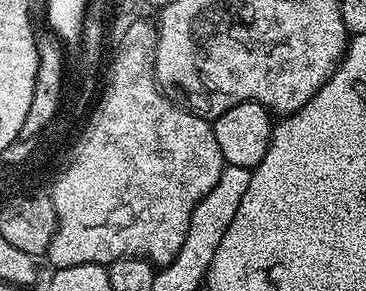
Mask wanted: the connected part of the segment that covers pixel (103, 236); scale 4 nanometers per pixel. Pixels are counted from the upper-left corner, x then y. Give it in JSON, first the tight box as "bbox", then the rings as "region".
{"bbox":[47,21,226,270],"region":[[[133,21],[125,29],[125,34],[121,40],[116,42],[116,47],[120,50],[120,56],[117,56],[116,68],[113,68],[112,86],[108,89],[108,96],[105,97],[104,104],[101,105],[100,112],[93,119],[89,132],[85,134],[84,141],[77,149],[76,160],[73,160],[72,168],[53,190],[53,207],[57,216],[57,230],[51,239],[47,250],[47,258],[53,264],[54,270],[63,267],[75,267],[79,263],[95,263],[96,265],[108,266],[113,261],[118,261],[121,257],[144,257],[153,262],[154,266],[169,265],[175,255],[179,255],[179,247],[183,247],[183,239],[187,235],[187,227],[191,225],[191,215],[195,207],[219,183],[219,175],[225,170],[226,164],[223,159],[223,151],[219,151],[219,143],[215,140],[215,131],[212,124],[206,118],[199,117],[195,113],[190,113],[188,109],[180,104],[172,105],[168,101],[156,77],[153,76],[153,52],[157,46],[157,30],[154,22]]]}

